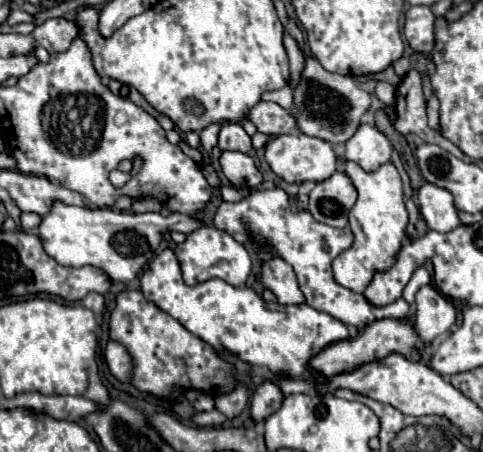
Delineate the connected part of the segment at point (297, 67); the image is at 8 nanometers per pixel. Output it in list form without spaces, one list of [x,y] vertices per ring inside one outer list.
[[[284,32],[284,48],[286,48],[286,54],[290,58],[290,88],[296,86],[298,78],[300,78],[300,72],[304,68],[304,56],[302,56],[302,50],[298,46],[298,42],[288,34]]]

